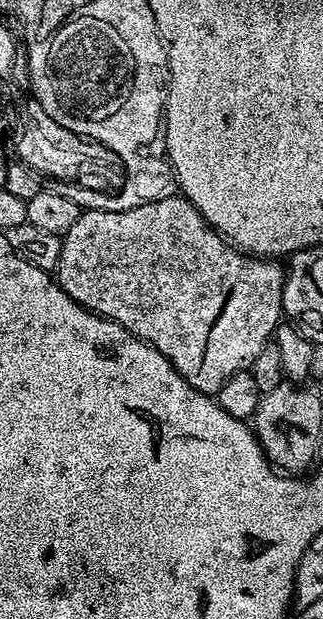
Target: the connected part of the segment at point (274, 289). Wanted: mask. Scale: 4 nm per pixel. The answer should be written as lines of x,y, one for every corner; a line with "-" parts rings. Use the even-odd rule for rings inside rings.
182,196
117,212
83,210
77,224
62,235
62,240
57,271
59,287
77,305
121,324
121,328
157,348
180,376
202,394
218,395
229,376
248,369
257,352
272,341
284,317
284,267
278,261
236,250

